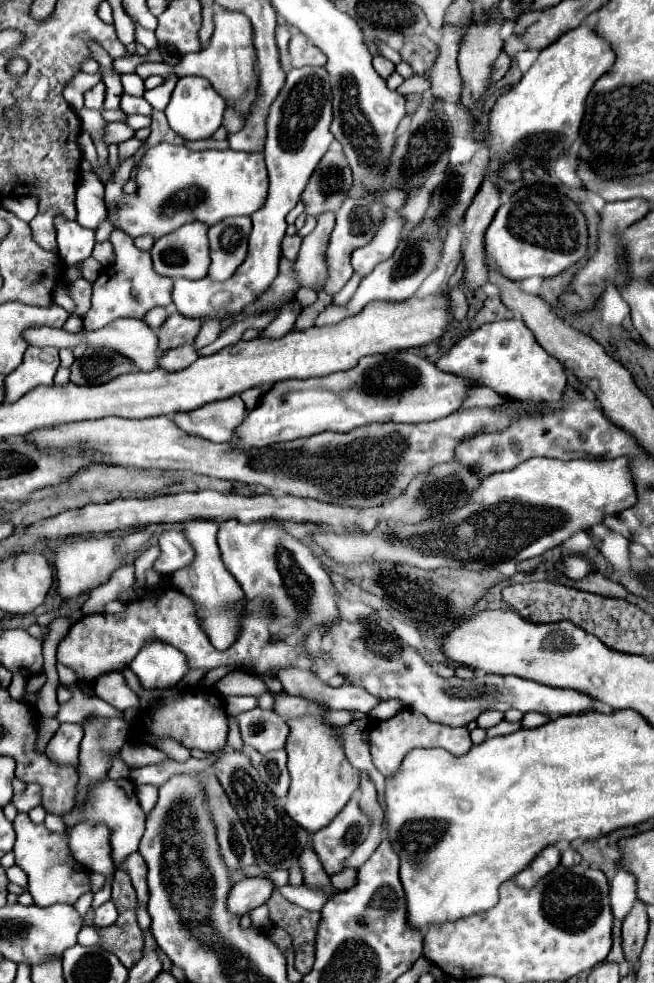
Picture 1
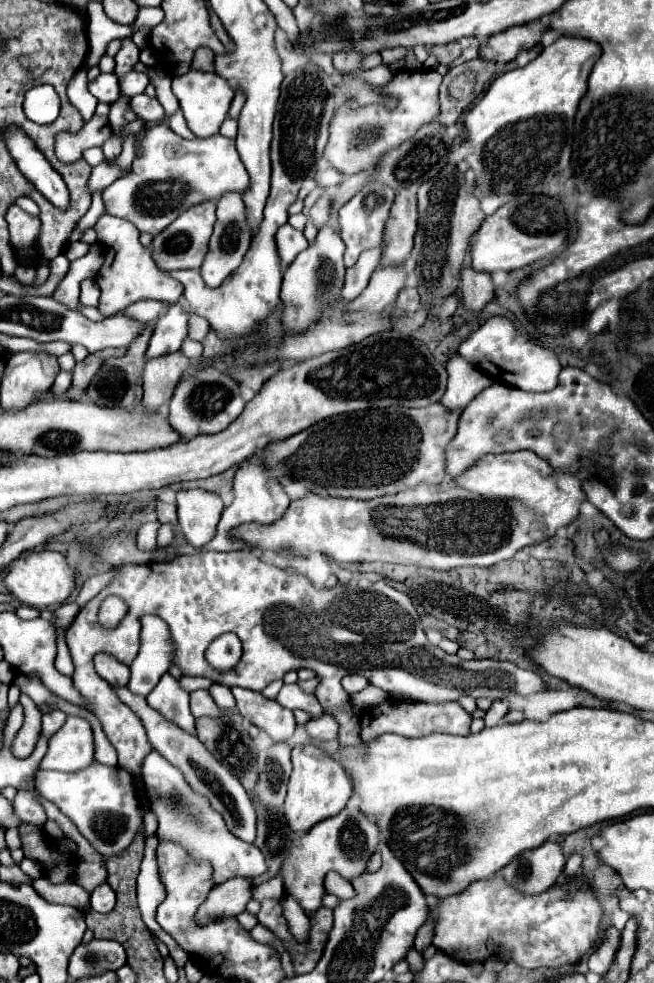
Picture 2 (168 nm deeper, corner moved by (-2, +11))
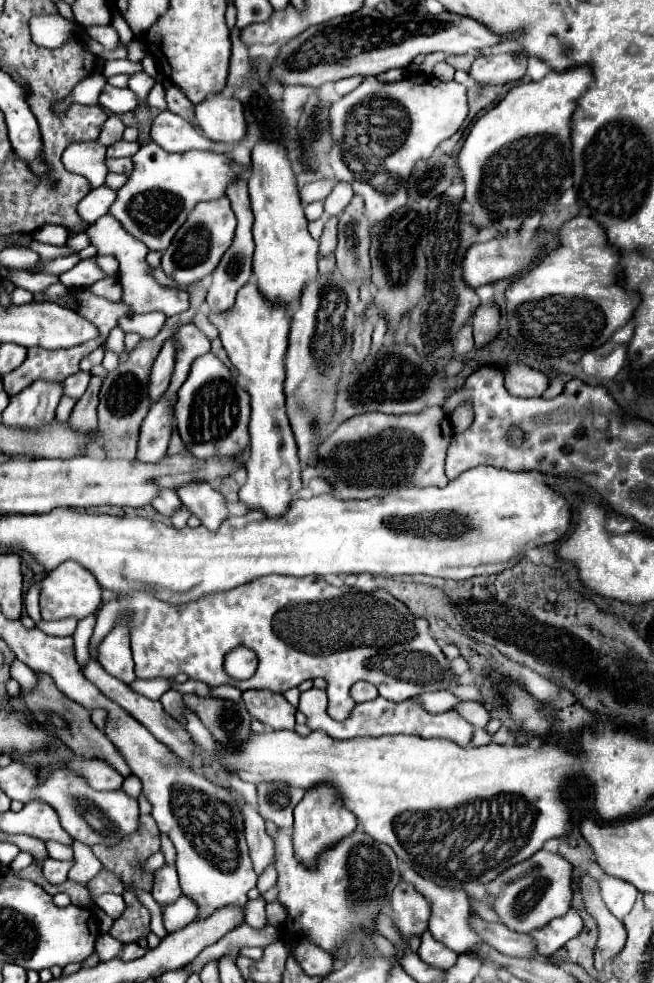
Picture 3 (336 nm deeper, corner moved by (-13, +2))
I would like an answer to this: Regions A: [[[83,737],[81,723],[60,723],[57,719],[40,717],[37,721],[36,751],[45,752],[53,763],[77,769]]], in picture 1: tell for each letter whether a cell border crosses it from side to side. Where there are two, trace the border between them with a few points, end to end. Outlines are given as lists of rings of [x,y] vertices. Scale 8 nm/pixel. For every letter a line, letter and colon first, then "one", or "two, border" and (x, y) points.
A: two, border (61, 723), (47, 742), (44, 748), (45, 751)

